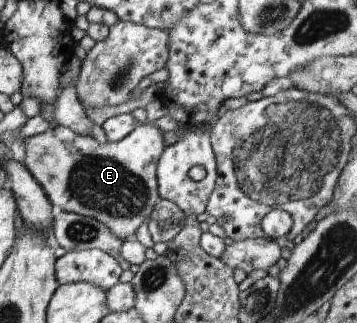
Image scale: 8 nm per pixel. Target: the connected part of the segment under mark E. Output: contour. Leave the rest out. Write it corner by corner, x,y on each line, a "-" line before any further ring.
146,123
146,125
138,125
132,133
124,137
121,141
98,143
91,135
82,135
82,133
75,133
72,129
64,126
52,124
44,133
25,139
26,160
24,164
28,172
39,182
42,189
44,189
47,199
52,206
57,205
63,212
76,213
84,217
98,219
98,221
106,225
116,237
120,237
124,242
125,240
134,238
137,229
143,224
146,218
151,217
154,207
156,207
157,203
161,200
160,195
158,195
156,171
158,159
160,159
160,155
162,155
164,149
167,147
166,143
164,143
162,132
164,131
158,129
158,127
154,127
152,123

